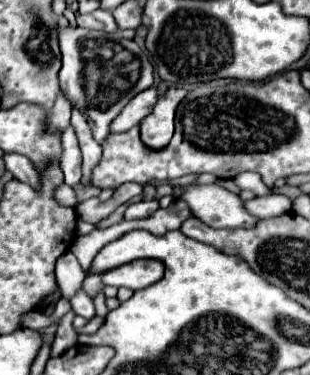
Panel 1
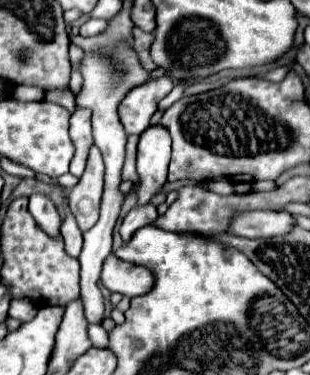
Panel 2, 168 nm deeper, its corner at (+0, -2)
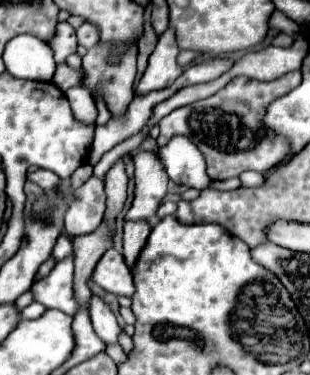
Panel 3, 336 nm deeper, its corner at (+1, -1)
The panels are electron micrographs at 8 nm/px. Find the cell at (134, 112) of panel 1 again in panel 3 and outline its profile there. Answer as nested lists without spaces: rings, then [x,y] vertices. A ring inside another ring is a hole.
[[[171,28],[165,30],[165,34],[159,36],[159,42],[153,50],[153,54],[149,56],[149,64],[147,70],[143,74],[143,78],[139,80],[139,84],[135,86],[135,94],[149,94],[153,90],[161,90],[161,88],[169,88],[177,76],[183,72],[183,68],[177,66],[175,56],[177,56],[177,46],[175,46],[175,32]]]

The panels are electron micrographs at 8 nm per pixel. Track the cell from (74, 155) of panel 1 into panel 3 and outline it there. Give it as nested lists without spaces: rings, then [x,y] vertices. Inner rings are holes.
[[[69,88],[65,92],[65,96],[71,104],[75,120],[85,126],[93,126],[97,120],[97,108],[95,108],[95,102],[89,96],[89,92],[85,88]]]

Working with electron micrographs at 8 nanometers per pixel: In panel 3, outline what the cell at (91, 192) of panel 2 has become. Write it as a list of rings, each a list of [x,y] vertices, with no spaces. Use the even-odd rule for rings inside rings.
[[[91,176],[81,188],[75,190],[75,200],[65,216],[65,232],[71,238],[91,234],[101,224],[103,210],[103,180]]]

